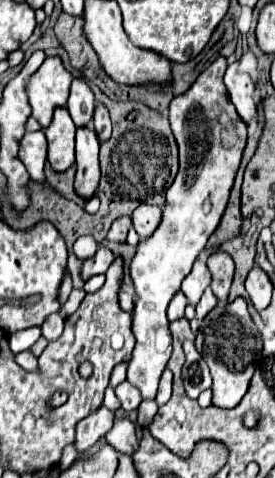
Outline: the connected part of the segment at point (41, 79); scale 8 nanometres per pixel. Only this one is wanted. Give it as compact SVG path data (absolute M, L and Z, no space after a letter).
M46 57L32 77L28 77L28 99L32 117L46 129L56 107L66 105L72 75L60 57Z

